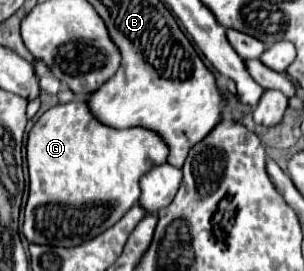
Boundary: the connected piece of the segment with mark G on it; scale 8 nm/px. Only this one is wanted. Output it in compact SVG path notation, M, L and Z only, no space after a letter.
M75 100L69 104L59 104L49 108L31 128L29 136L27 136L27 166L29 166L29 198L27 198L27 206L25 206L25 224L23 224L23 236L31 242L31 244L45 244L45 246L79 246L81 242L87 242L95 236L99 236L101 232L105 232L107 228L111 228L115 222L121 220L121 216L125 216L125 212L137 204L139 200L139 180L141 176L145 176L151 168L159 166L165 162L169 148L165 148L165 144L161 144L161 138L149 130L143 130L141 127L131 128L131 130L115 130L109 126L103 126L101 122L97 122L93 118L93 114L89 112L85 100Z

